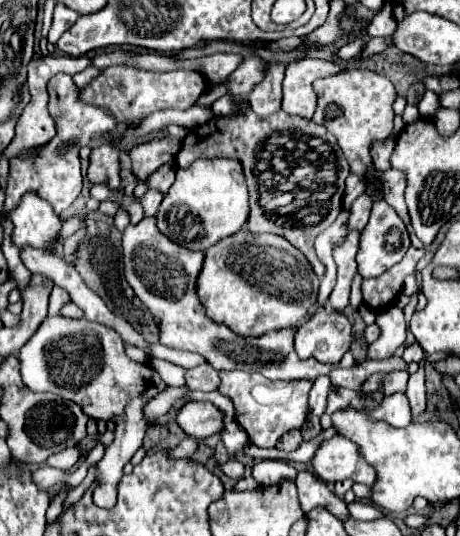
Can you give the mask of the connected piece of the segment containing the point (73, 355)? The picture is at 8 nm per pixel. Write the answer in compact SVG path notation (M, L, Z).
M60 315L46 317L32 339L20 349L18 359L22 365L22 381L32 391L50 391L62 399L74 401L96 421L116 421L116 437L112 445L106 447L104 457L94 463L96 487L92 493L98 507L112 509L116 505L118 481L124 475L122 469L140 449L148 429L142 407L152 395L144 393L148 387L154 389L156 385L160 391L164 383L146 363L136 363L126 357L124 343L114 329L86 319L68 319Z

